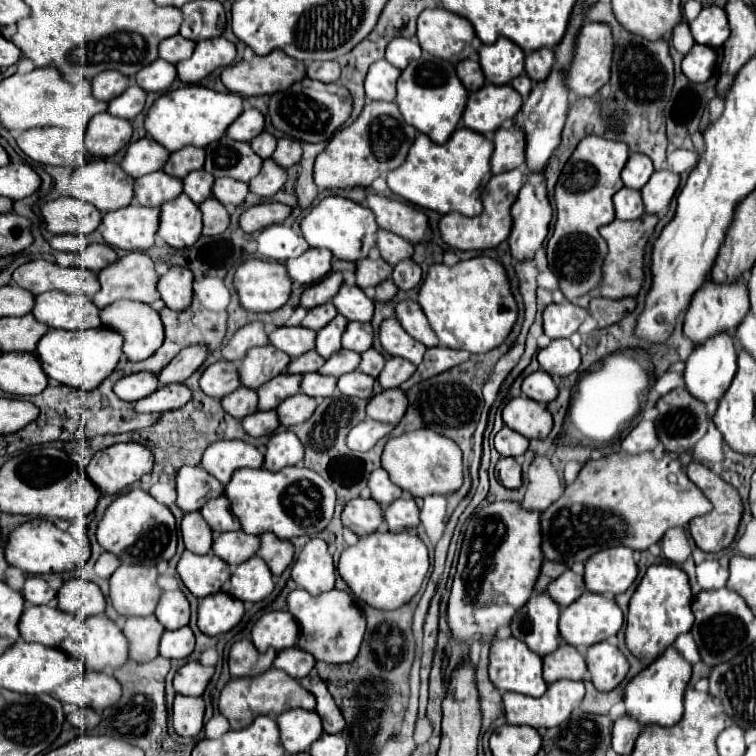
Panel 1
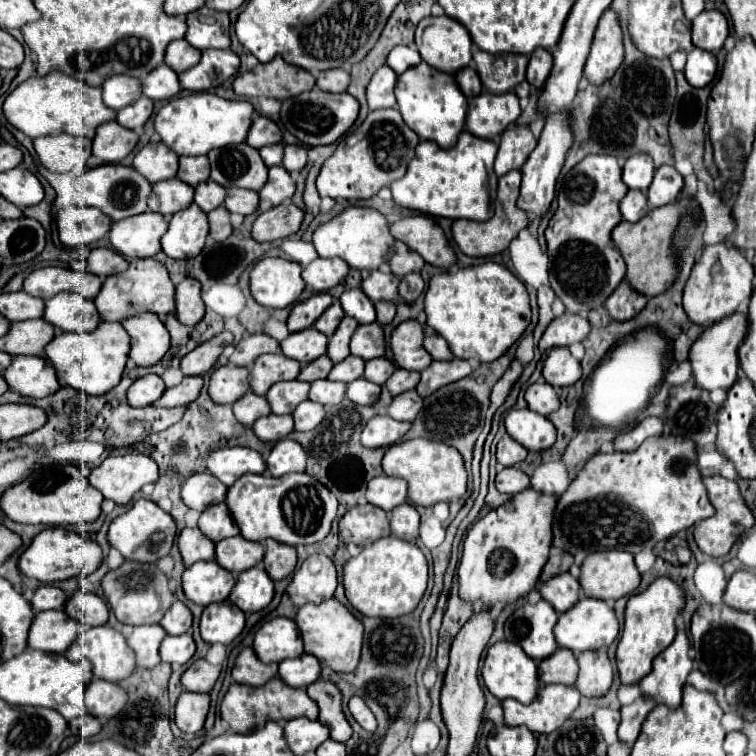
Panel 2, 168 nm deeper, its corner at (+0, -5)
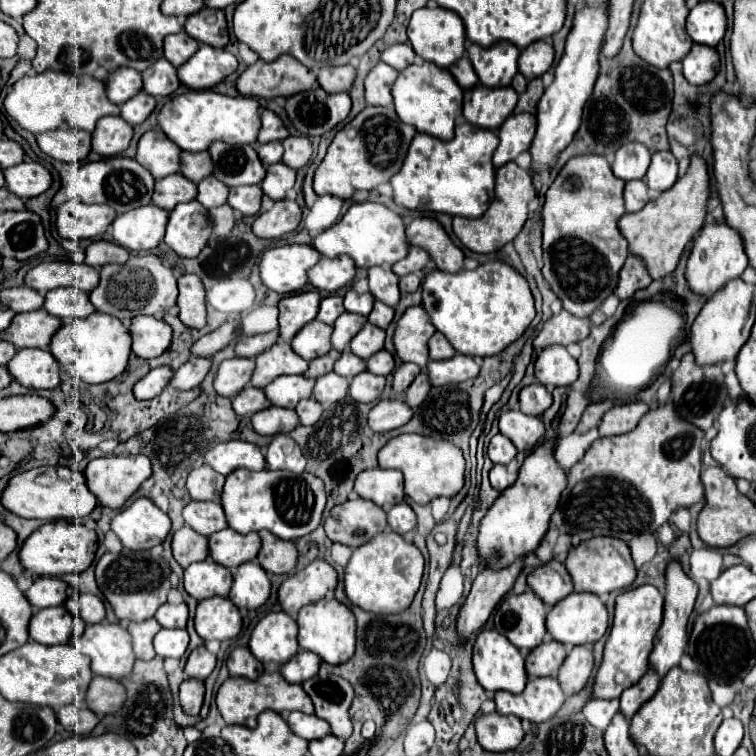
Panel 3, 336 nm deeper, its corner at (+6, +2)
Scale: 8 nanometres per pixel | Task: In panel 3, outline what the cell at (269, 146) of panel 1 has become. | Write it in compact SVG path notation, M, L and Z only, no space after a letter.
M267 142L267 144L257 144L257 154L261 158L261 162L265 166L269 164L275 164L275 162L281 162L281 156L283 156L283 146L281 142Z

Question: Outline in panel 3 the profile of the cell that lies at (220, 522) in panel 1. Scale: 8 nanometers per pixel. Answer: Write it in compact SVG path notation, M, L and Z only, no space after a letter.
M189 502L183 510L185 524L203 536L227 528L225 512L219 502Z

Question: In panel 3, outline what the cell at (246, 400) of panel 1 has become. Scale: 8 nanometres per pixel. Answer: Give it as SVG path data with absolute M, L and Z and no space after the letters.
M245 386L235 398L233 398L233 410L241 416L251 416L259 410L265 410L267 406L271 406L271 402L267 400L265 392L255 388L255 386Z

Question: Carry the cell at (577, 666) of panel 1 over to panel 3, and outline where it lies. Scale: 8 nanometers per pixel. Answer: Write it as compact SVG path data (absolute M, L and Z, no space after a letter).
M545 640L537 648L533 648L525 658L525 670L529 676L555 676L559 666L563 664L567 652L561 642Z

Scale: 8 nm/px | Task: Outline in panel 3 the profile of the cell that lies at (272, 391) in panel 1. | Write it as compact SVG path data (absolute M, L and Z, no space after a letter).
M279 376L265 388L265 394L275 406L295 408L299 400L311 398L313 386L315 380L307 380L305 376Z

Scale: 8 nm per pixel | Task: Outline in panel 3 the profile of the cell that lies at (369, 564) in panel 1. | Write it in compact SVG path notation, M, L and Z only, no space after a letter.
M379 534L375 540L353 550L353 556L345 568L345 594L347 598L375 614L399 614L409 608L415 592L419 590L423 576L423 556L415 544L405 542L399 534Z

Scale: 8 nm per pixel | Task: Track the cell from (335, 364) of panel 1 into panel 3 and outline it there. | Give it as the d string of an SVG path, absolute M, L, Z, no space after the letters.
M345 350L341 354L341 358L335 362L335 372L341 374L341 376L345 376L345 378L353 378L353 376L365 372L365 370L367 370L365 360L361 360L359 356L355 356L351 350Z

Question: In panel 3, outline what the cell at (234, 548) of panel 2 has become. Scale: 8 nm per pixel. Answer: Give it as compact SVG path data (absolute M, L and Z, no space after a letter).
M225 528L209 536L211 558L229 570L235 570L239 564L257 558L259 548L261 548L261 538L257 532L239 534L231 528Z

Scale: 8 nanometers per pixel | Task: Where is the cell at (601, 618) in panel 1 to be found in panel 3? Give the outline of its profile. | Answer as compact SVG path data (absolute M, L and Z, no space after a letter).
M573 592L547 614L547 632L561 644L593 644L607 632L607 608L599 596Z

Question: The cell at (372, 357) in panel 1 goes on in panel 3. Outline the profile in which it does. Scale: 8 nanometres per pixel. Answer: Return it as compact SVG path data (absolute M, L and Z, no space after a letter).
M379 350L377 354L373 354L367 360L367 370L373 372L373 374L387 376L387 374L393 372L393 368L395 368L395 360L393 360L393 356L387 350Z

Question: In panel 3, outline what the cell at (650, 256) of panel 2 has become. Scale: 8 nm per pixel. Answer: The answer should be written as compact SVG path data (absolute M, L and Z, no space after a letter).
M691 156L691 164L687 172L659 198L647 202L647 206L635 214L625 214L619 220L619 230L629 242L629 252L637 254L645 260L649 274L653 280L659 280L667 274L671 274L697 232L705 224L707 216L707 202L709 202L709 170L701 156Z

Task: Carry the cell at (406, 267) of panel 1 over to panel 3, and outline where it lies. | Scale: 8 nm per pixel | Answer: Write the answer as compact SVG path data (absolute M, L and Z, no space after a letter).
M407 274L403 278L399 278L399 288L401 288L401 294L409 294L409 292L415 292L421 284L421 278L417 274Z

